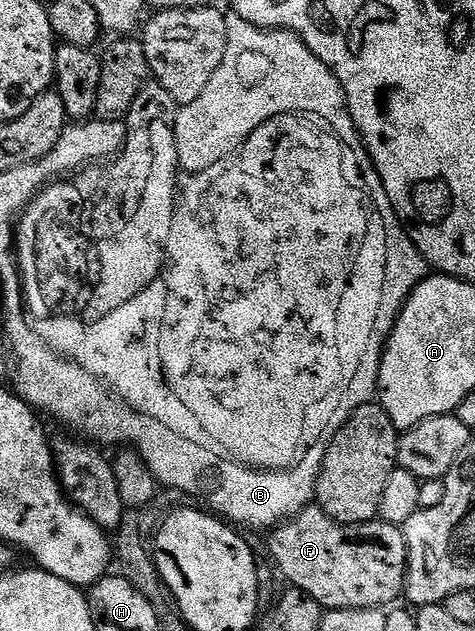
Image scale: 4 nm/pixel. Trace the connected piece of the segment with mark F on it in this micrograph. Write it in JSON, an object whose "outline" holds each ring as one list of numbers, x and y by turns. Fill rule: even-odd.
{"outline":[[311,505,301,508,298,516,282,524,281,527,271,530,268,538,270,538,270,555,274,558,274,563,278,566,278,571,287,579,291,588,308,593,314,600,324,609,331,611,348,610,348,609,368,609,376,607,379,609,389,608,391,605,397,604,397,599,401,600,404,595,406,585,406,538,402,532,401,526,397,523,384,523,381,521,371,521,369,523,338,523,332,517,328,517,322,512,322,508,317,505]]}

